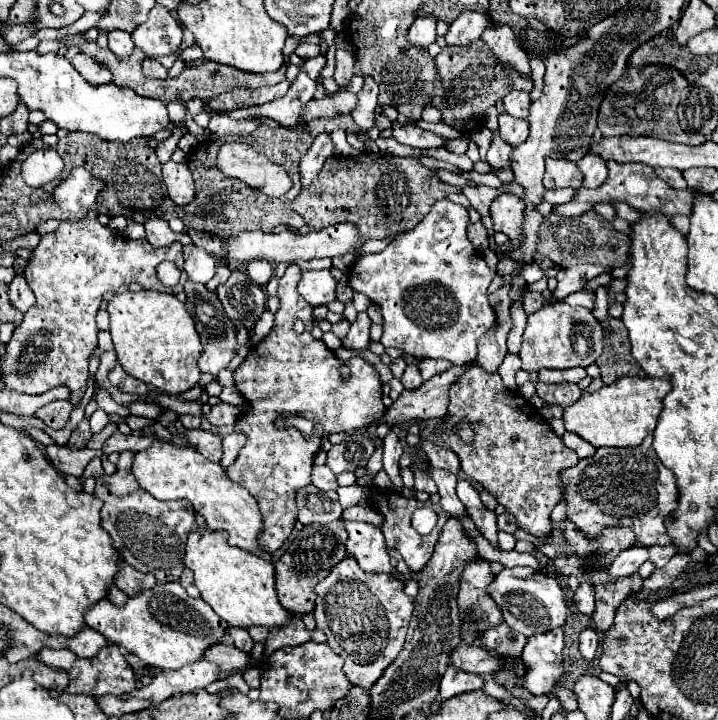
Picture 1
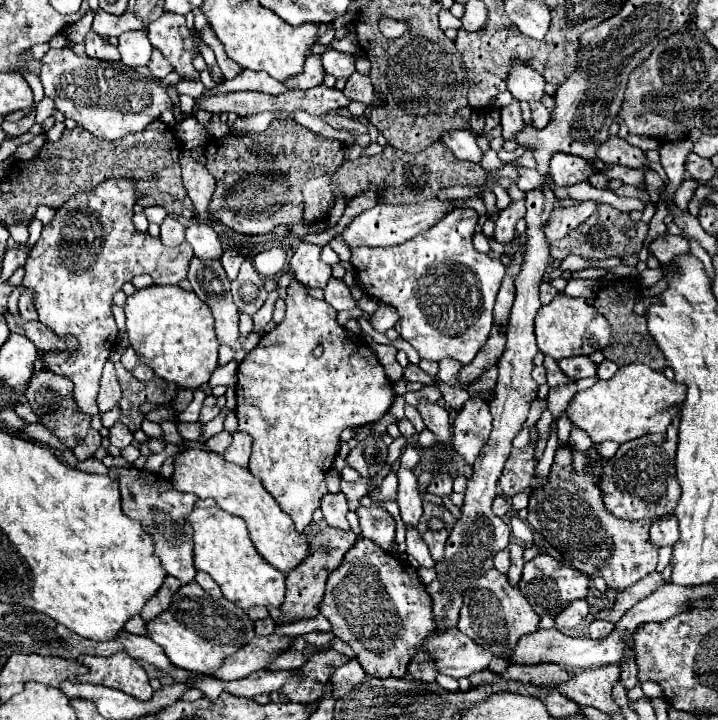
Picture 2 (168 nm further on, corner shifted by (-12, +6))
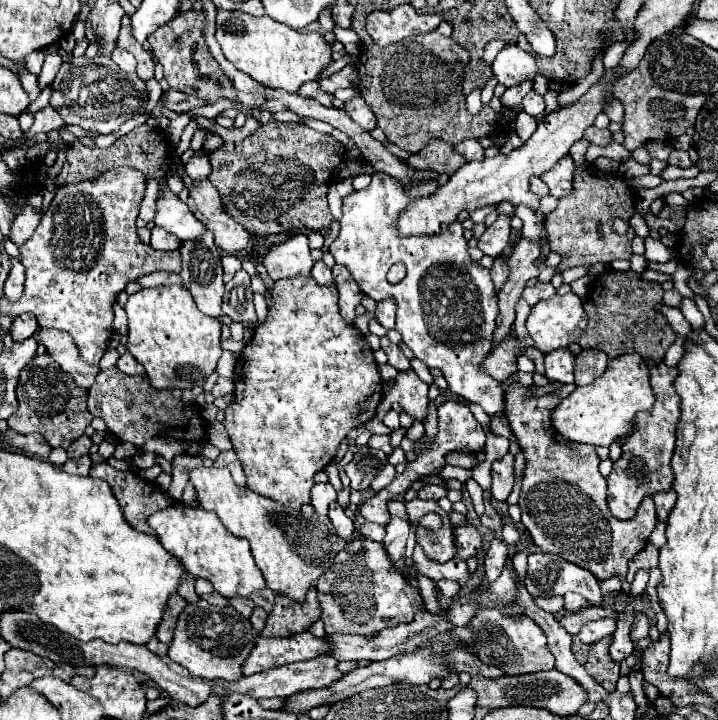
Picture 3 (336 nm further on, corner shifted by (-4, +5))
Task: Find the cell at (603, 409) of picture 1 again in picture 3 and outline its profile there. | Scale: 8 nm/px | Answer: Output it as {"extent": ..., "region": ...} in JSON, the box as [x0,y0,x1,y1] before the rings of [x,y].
{"extent":[552,353,654,447],"region":[[[638,353],[622,355],[608,361],[606,373],[594,383],[576,387],[562,403],[552,411],[554,429],[576,443],[610,447],[614,441],[624,441],[634,433],[634,417],[638,411],[646,411],[654,405],[654,393],[650,387],[650,369]]]}

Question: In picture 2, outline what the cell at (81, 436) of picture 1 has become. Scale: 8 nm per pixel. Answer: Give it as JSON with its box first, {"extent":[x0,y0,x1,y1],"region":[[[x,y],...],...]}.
{"extent":[74,430,102,460],"region":[[[90,430],[88,436],[84,438],[84,442],[74,448],[74,456],[76,456],[78,460],[90,458],[90,456],[100,448],[100,442],[102,442],[102,436],[100,436],[96,430]]]}

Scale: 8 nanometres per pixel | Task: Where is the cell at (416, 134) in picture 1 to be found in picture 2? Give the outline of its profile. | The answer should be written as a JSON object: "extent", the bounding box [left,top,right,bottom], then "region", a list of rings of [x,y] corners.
{"extent":[442,130,482,162],"region":[[[470,130],[464,132],[452,132],[452,136],[444,136],[442,140],[456,158],[460,160],[470,160],[470,162],[480,162],[482,160],[482,150],[476,144],[476,136]]]}

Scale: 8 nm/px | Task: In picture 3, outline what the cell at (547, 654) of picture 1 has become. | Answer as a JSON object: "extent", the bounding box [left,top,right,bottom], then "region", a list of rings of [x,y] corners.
{"extent":[564,593,588,613],"region":[[[566,593],[564,595],[564,609],[566,609],[566,613],[576,613],[576,611],[584,609],[586,605],[588,605],[588,601],[582,595],[578,595],[578,593]]]}

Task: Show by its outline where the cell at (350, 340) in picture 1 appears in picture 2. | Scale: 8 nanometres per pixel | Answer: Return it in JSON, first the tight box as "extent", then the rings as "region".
{"extent":[370,304,400,332],"region":[[[380,304],[378,310],[374,312],[374,316],[370,318],[370,324],[372,324],[378,332],[386,332],[388,328],[394,328],[398,320],[400,320],[400,314],[398,314],[396,308],[392,308],[390,304]]]}

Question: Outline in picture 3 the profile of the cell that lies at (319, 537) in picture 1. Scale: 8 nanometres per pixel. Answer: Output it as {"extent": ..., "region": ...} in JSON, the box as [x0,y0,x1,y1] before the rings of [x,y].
{"extent":[260,587,320,637],"region":[[[316,587],[308,589],[308,601],[288,601],[276,593],[274,609],[268,615],[266,627],[260,635],[264,637],[290,637],[294,633],[306,631],[320,617],[320,605],[316,599]]]}

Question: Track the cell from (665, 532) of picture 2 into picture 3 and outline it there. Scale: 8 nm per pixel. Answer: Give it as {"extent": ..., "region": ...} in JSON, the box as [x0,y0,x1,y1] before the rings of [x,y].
{"extent":[654,489,676,523],"region":[[[670,489],[666,493],[656,493],[654,497],[654,503],[656,503],[656,519],[660,523],[666,523],[670,511],[674,509],[674,503],[676,503],[676,493]]]}

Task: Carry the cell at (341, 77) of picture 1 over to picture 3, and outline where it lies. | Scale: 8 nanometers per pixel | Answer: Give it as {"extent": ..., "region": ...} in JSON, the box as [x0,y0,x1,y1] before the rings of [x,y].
{"extent":[344,97,376,129],"region":[[[352,97],[350,101],[346,101],[344,103],[344,111],[360,125],[360,127],[364,127],[364,129],[374,129],[376,127],[376,117],[374,117],[374,113],[370,111],[370,107],[366,105],[366,101],[364,101],[364,97]]]}

